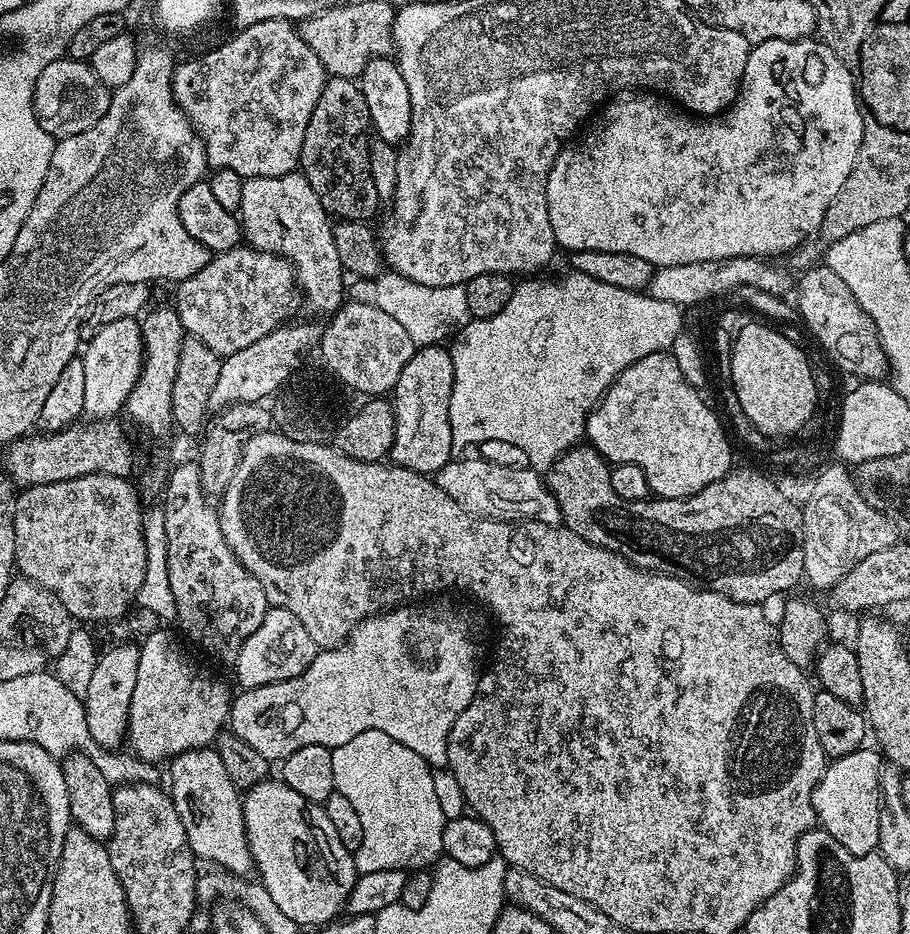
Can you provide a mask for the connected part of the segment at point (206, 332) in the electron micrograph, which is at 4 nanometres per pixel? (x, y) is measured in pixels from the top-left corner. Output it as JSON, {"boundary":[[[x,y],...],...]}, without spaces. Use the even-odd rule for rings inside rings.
{"boundary":[[[237,246],[215,253],[208,264],[198,270],[198,274],[179,281],[177,288],[180,289],[176,292],[174,307],[185,333],[191,339],[200,340],[223,358],[234,354],[234,350],[250,346],[250,342],[258,342],[258,338],[270,334],[278,327],[281,323],[280,315],[292,304],[294,276],[289,265],[280,257],[269,252],[259,252],[251,246]]]}

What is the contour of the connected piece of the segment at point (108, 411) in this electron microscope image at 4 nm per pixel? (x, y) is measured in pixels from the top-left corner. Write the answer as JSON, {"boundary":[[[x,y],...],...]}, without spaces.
{"boundary":[[[135,317],[99,325],[97,333],[85,343],[80,359],[85,367],[83,413],[87,417],[113,419],[121,413],[134,382],[140,377],[143,364],[144,342],[140,325]]]}

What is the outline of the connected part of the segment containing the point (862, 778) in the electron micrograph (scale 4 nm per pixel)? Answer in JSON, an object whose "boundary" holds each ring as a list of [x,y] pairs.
{"boundary":[[[868,746],[859,748],[857,752],[835,757],[825,767],[812,795],[819,827],[842,842],[850,854],[866,856],[878,849],[881,771],[881,753]]]}

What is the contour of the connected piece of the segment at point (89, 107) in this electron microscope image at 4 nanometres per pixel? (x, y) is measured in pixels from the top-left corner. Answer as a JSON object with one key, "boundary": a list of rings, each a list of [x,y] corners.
{"boundary":[[[71,58],[50,62],[50,66],[46,66],[42,74],[38,74],[38,82],[32,95],[32,105],[42,130],[46,130],[46,134],[54,138],[90,130],[90,126],[94,126],[94,122],[98,122],[106,114],[111,101],[112,92],[101,82],[98,74],[94,74],[91,63]]]}

